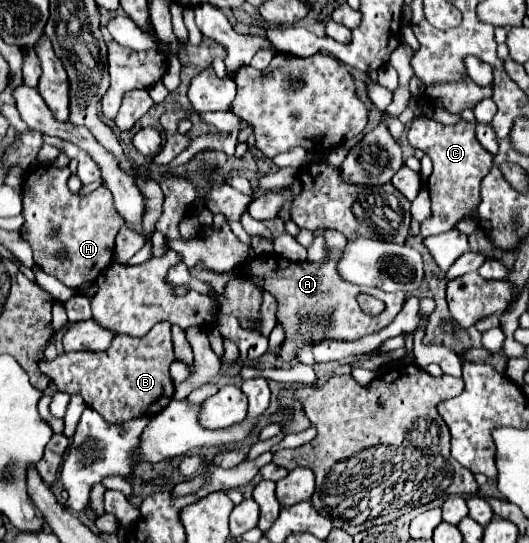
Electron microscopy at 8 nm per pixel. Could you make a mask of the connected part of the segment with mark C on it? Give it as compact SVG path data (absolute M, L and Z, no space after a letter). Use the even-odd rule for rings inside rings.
M417 117L407 131L407 139L415 149L421 149L433 159L433 173L427 181L433 203L433 219L423 221L421 225L421 235L429 237L455 227L459 219L467 217L469 211L479 205L481 179L493 167L493 155L485 151L477 141L475 123L467 121L459 121L455 125L441 125L427 117Z

